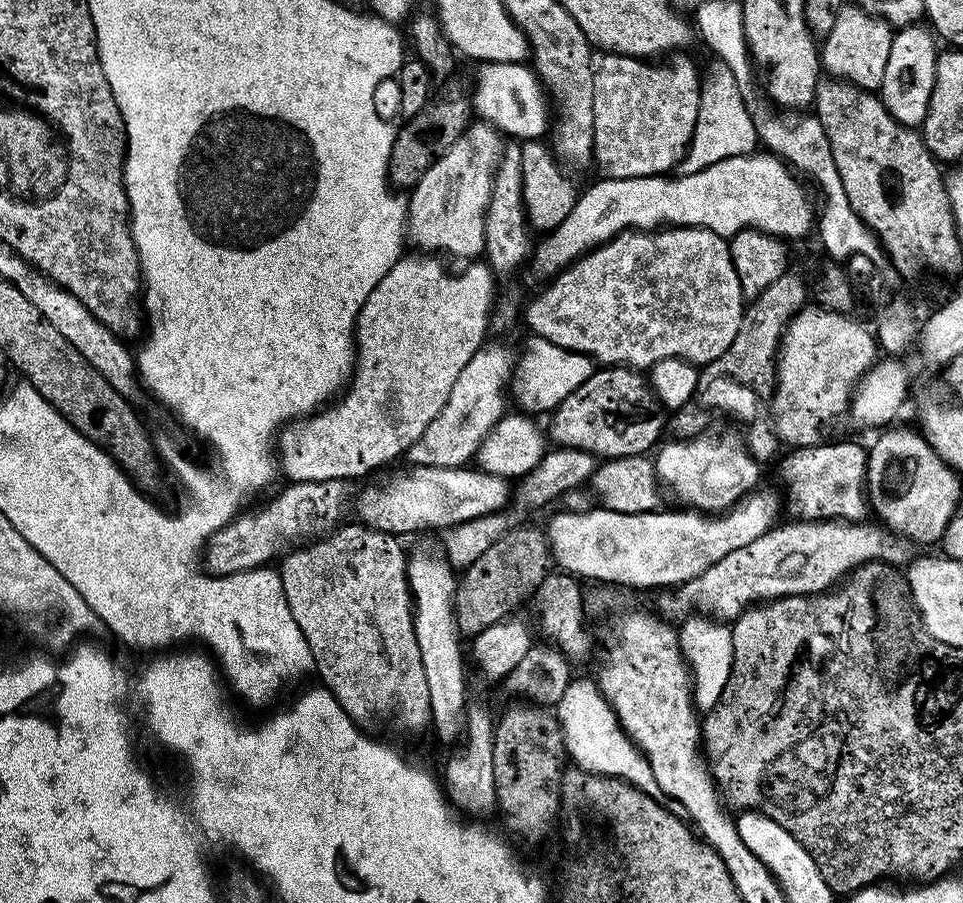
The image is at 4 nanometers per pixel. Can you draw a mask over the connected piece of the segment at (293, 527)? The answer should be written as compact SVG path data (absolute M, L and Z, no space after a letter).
M347 480L293 482L276 495L264 508L254 514L246 512L233 517L231 523L220 528L211 535L202 553L205 573L210 576L229 576L231 573L245 572L261 568L277 559L276 554L295 547L298 543L308 542L321 536L328 535L339 525L340 506L349 498L351 483Z

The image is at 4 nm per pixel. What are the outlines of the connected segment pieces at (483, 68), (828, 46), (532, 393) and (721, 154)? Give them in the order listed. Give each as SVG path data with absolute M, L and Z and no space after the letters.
M484 62L477 68L480 69L476 72L476 89L471 89L470 99L475 115L481 121L494 125L505 137L520 142L541 139L549 131L550 100L539 76L527 63Z
M855 6L841 7L840 13L836 15L834 30L830 30L830 34L822 40L820 62L823 71L837 80L849 80L862 90L879 89L882 74L886 74L893 35L893 25L888 21Z
M532 336L525 346L524 353L519 353L516 370L512 374L510 396L517 404L519 411L524 414L536 412L551 413L564 401L566 394L574 394L586 378L590 378L594 371L594 361L591 356L581 352L571 352L562 346L554 346L541 336Z
M713 63L712 73L706 76L700 90L700 109L698 122L692 135L692 142L688 145L688 153L684 155L682 168L685 173L701 172L709 168L714 162L722 162L731 156L746 156L755 153L758 148L756 127L744 105L742 90L738 90L738 82L734 82L734 74L722 63Z

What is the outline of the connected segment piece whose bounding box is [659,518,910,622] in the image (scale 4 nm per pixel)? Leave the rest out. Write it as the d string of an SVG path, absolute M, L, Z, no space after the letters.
M796 518L791 522L793 524L777 523L766 534L754 538L750 546L742 546L726 554L726 558L714 562L714 566L694 579L675 590L661 591L659 611L668 618L684 618L697 612L721 622L731 622L754 604L781 600L784 596L827 592L851 570L870 560L882 560L885 564L897 566L909 563L909 545L887 527L842 520Z

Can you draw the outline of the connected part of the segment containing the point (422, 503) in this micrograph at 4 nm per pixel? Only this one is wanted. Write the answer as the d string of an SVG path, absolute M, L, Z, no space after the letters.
M416 466L411 470L412 472L396 472L389 480L384 480L381 484L368 484L360 492L360 497L355 497L356 502L356 516L355 519L359 523L365 524L368 528L377 528L379 532L390 532L393 536L400 538L403 537L403 532L422 532L426 528L440 528L439 530L447 530L454 527L455 524L461 524L462 522L470 522L474 518L479 516L488 516L492 512L501 511L505 506L504 503L509 503L510 500L510 488L508 492L509 481L502 477L495 476L494 474L481 472L472 466L465 466L463 468L439 468L438 466Z

